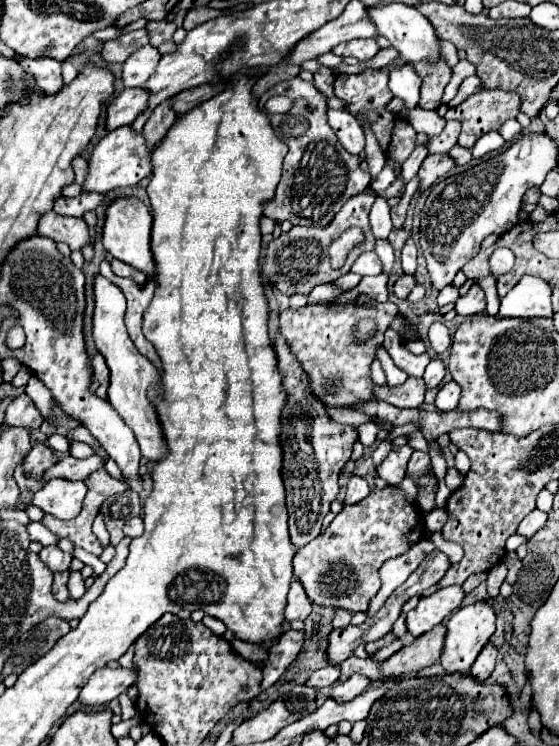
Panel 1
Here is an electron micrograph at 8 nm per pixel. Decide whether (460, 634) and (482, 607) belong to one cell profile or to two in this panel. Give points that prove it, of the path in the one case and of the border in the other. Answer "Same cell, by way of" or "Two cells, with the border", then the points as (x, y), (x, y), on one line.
Same cell, by way of (475, 619)

